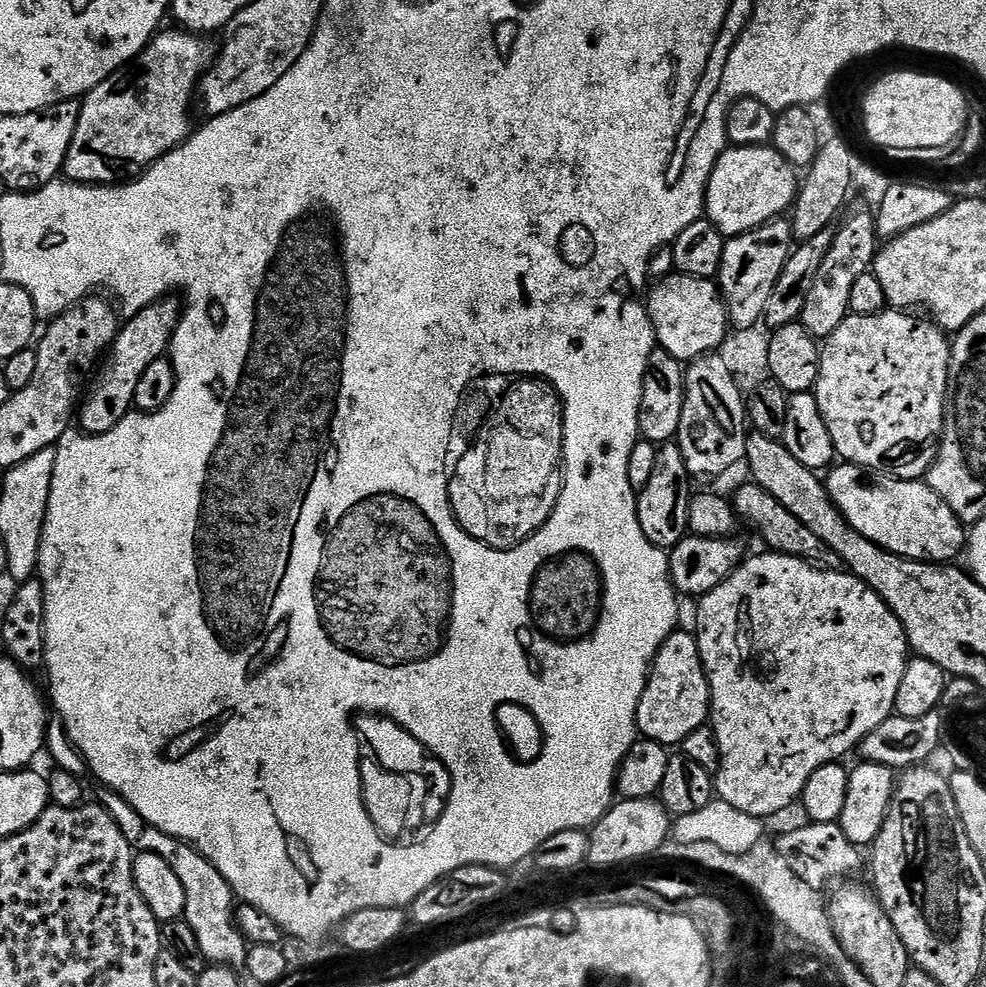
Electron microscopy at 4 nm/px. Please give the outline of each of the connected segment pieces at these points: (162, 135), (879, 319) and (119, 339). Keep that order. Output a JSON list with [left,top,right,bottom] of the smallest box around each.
[[63,30,206,184],[814,310,950,480],[78,294,182,436]]

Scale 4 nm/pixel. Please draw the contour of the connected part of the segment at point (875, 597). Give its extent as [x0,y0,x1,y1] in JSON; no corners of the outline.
[694,550,910,818]

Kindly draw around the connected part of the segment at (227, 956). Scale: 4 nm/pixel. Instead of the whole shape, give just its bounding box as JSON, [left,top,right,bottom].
[98,790,249,970]

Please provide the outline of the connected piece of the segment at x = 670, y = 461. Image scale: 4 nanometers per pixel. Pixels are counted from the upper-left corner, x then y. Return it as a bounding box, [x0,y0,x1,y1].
[636,442,690,550]

